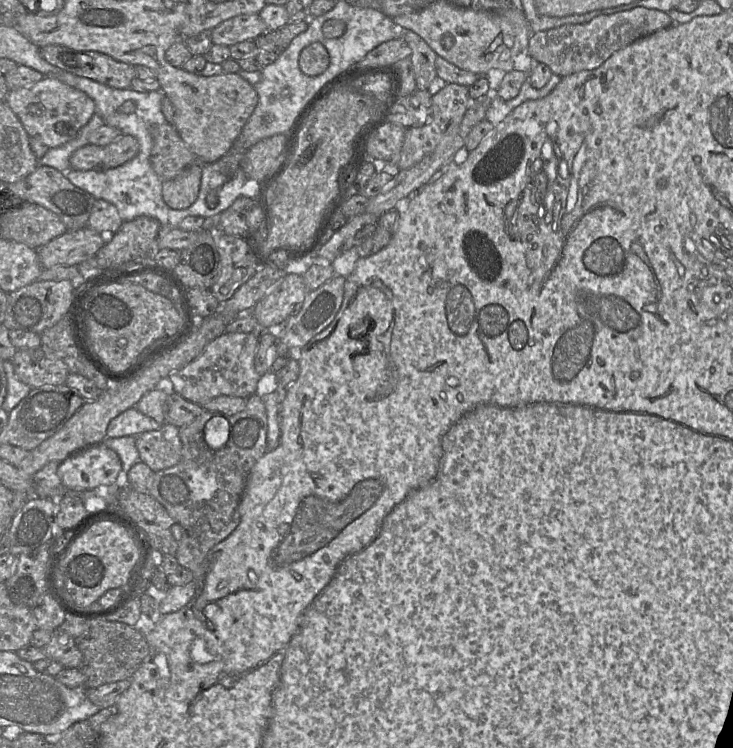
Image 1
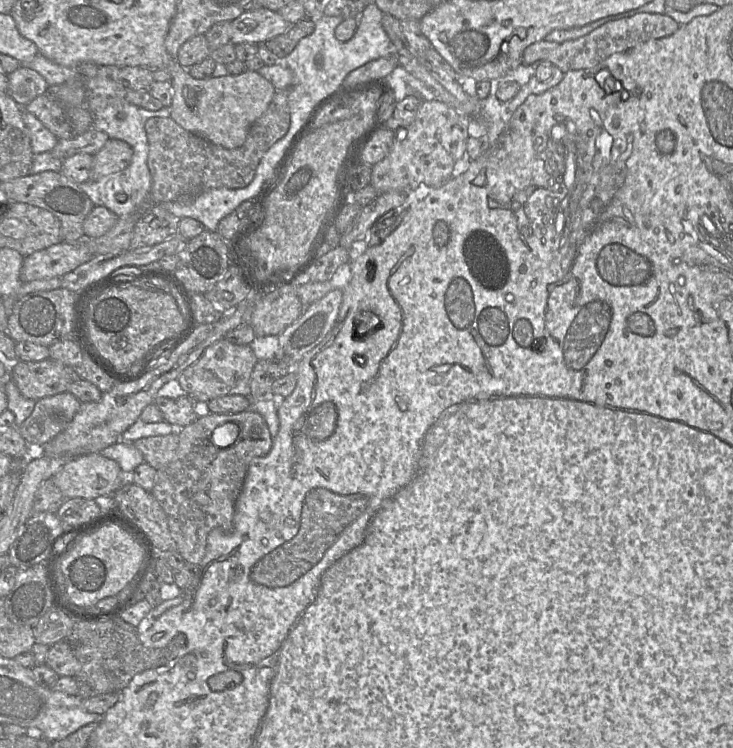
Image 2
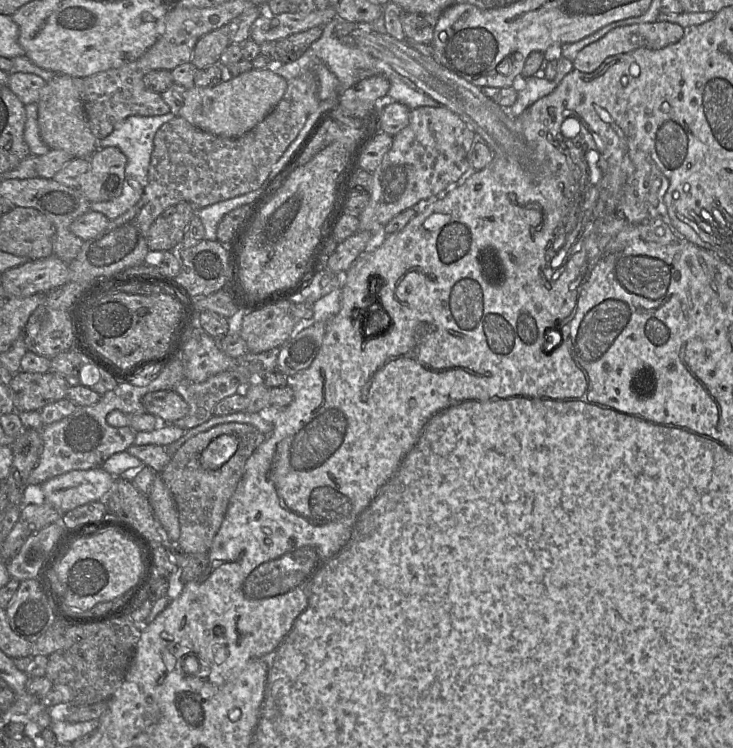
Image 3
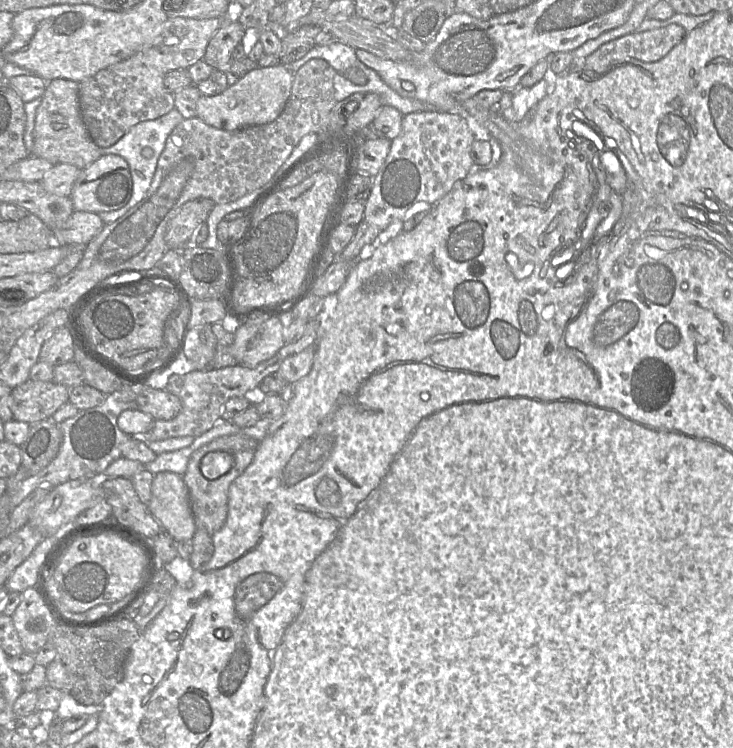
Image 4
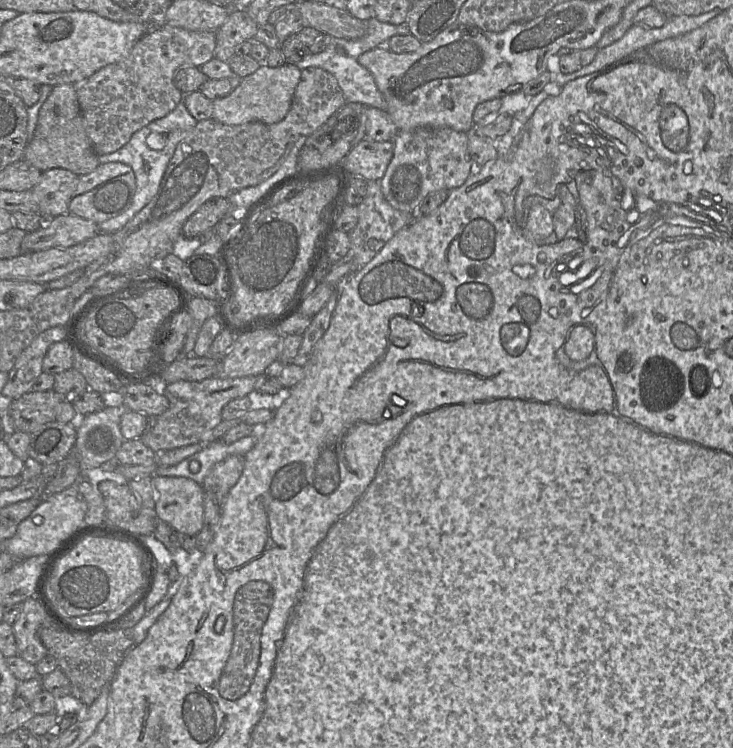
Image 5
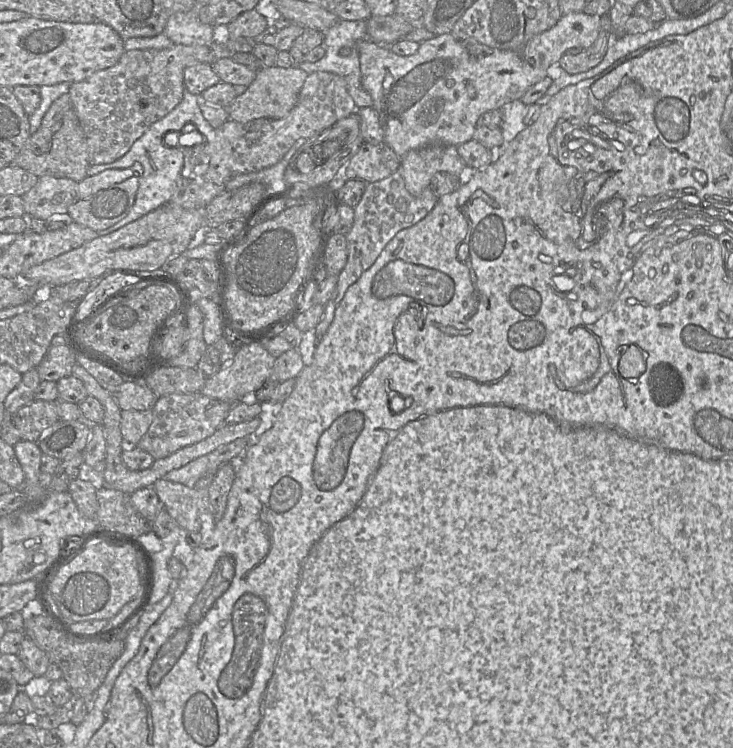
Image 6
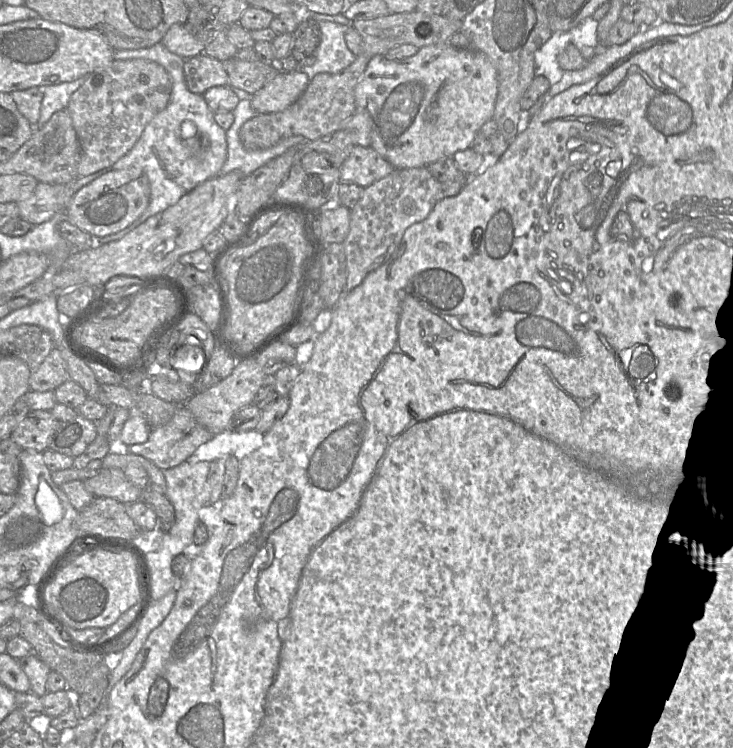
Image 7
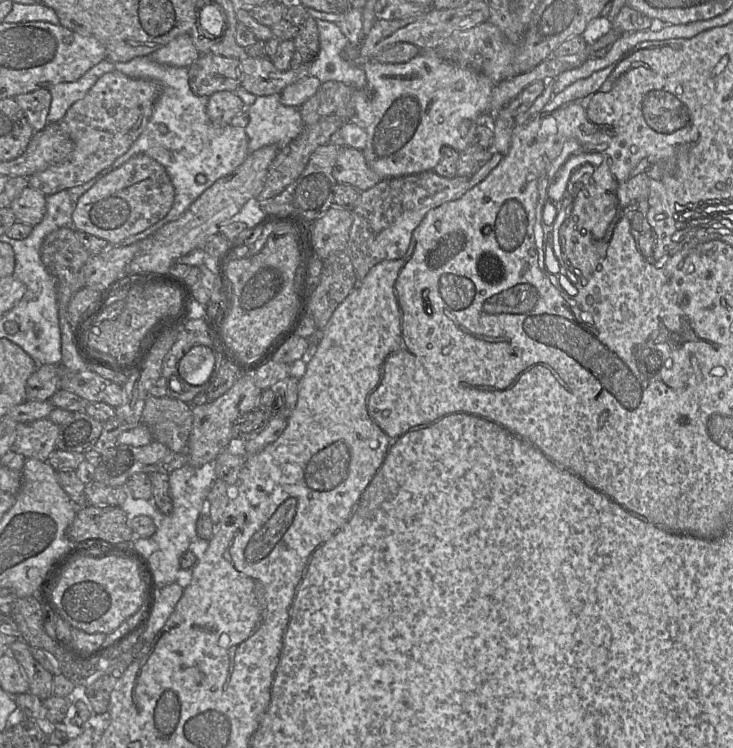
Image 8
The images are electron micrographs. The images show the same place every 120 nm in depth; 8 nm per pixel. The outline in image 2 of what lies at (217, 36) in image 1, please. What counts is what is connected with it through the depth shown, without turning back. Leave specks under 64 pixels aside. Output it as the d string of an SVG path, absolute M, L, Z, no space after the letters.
M264 7L247 11L231 21L230 43L261 44L285 33L293 24L278 12Z

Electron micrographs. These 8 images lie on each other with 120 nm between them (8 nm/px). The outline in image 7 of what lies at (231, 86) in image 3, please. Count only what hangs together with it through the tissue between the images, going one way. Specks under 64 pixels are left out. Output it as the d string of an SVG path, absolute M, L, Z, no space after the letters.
M281 71L251 95L251 106L258 114L284 111L304 93L309 82L308 76L301 71Z

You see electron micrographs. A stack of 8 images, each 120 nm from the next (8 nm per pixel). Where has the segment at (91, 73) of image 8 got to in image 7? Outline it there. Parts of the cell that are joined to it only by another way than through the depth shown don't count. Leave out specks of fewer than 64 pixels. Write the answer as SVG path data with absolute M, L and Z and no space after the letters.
M82 76L71 82L62 82L56 85L43 87L43 100L40 109L40 117L34 128L43 126L57 111L68 106L71 95L84 83L86 76Z

